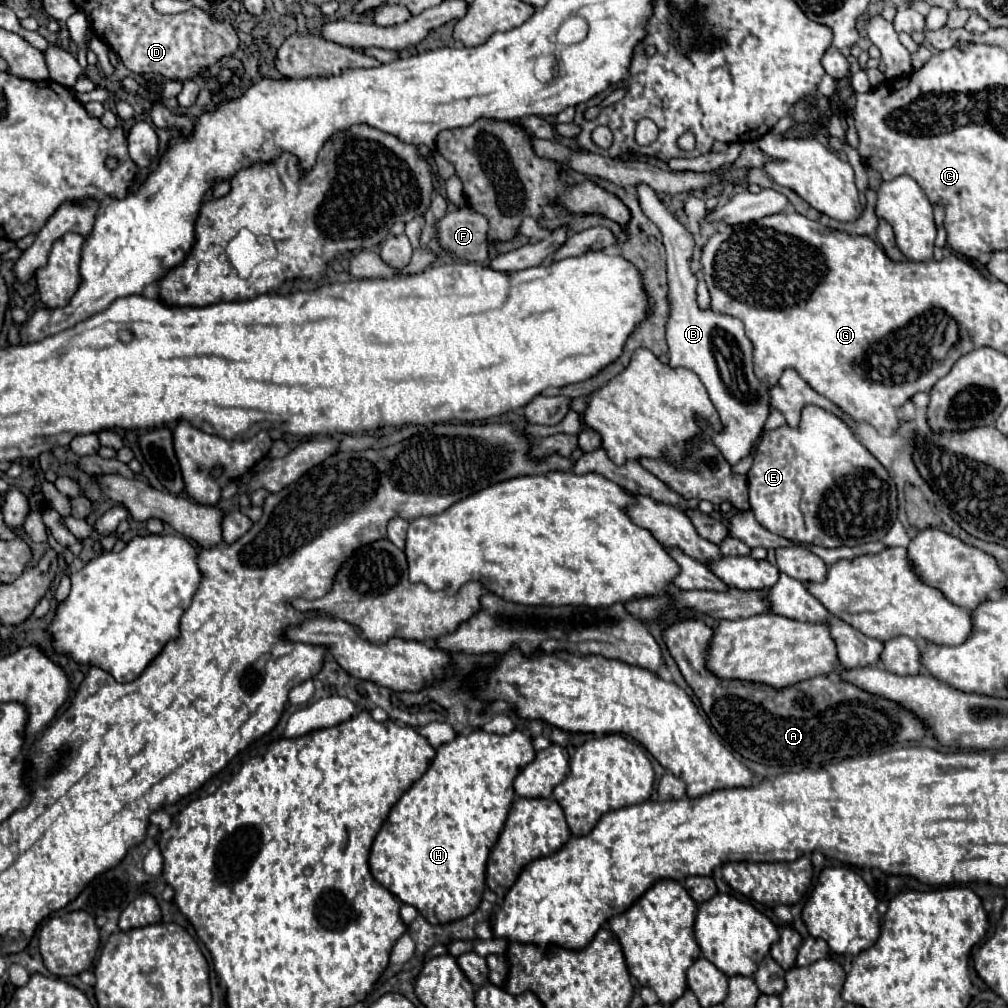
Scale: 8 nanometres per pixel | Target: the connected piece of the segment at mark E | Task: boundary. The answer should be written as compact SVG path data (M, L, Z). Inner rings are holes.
M816 405L802 409L798 427L778 427L764 435L752 469L748 471L750 507L756 521L768 531L794 543L820 547L854 547L856 543L882 541L898 517L898 493L894 479L880 461L854 437L852 429L834 413Z

